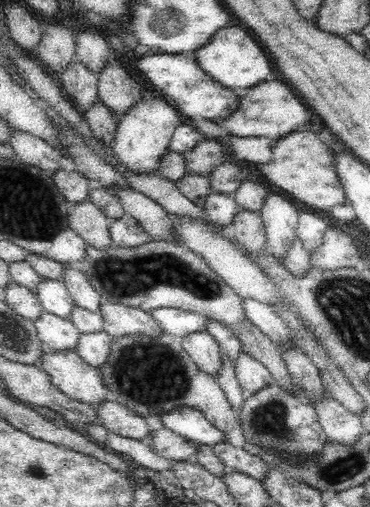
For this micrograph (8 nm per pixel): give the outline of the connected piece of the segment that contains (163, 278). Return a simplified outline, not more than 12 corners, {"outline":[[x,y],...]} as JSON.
{"outline":[[172,241],[88,246],[102,300],[178,308],[230,327],[294,394],[273,340],[201,256]]}

